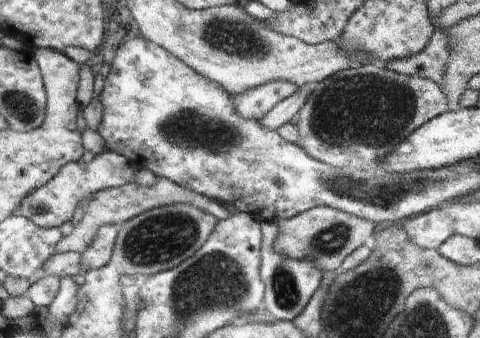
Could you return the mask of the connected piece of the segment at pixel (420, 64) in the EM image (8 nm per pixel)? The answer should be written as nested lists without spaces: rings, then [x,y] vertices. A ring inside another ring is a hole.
[[[439,25],[434,27],[427,46],[416,55],[392,60],[387,68],[407,76],[417,75],[436,82],[440,87],[450,60],[450,40],[448,30]]]

